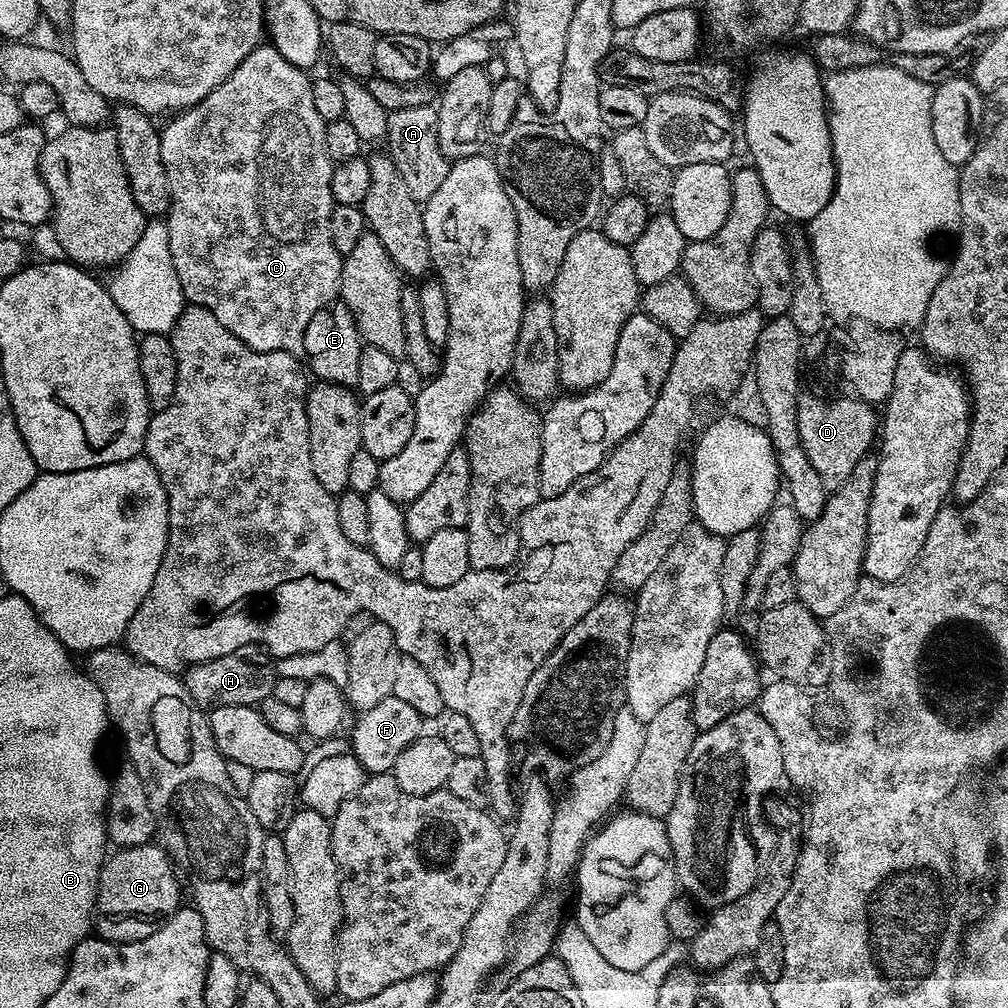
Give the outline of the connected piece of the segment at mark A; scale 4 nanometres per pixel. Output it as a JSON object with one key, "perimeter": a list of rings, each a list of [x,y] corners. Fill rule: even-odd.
{"perimeter":[[[432,104],[413,106],[405,109],[389,111],[386,126],[387,155],[392,157],[394,166],[398,166],[398,174],[410,190],[417,202],[426,202],[442,186],[450,167],[447,156],[442,154],[438,146],[438,118]]]}

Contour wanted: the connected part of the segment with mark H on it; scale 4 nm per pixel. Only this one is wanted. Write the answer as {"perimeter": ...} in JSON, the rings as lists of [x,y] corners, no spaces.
{"perimeter":[[[247,644],[222,658],[192,665],[182,679],[192,701],[200,708],[211,710],[218,706],[258,706],[271,696],[276,677],[273,657],[263,647]]]}

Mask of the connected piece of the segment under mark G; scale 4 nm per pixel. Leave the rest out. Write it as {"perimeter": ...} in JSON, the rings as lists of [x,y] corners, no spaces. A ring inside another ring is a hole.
{"perimeter":[[[149,842],[133,848],[113,851],[100,871],[100,889],[96,891],[94,932],[99,939],[129,944],[154,934],[161,924],[181,907],[177,869],[159,843]]]}

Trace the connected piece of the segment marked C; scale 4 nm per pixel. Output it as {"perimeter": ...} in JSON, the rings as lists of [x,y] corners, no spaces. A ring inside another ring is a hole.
{"perimeter":[[[261,43],[250,54],[246,54],[246,58],[242,58],[242,62],[236,67],[234,74],[230,74],[230,78],[226,78],[226,82],[222,82],[206,98],[202,98],[202,102],[198,102],[192,108],[183,109],[179,114],[173,115],[169,119],[172,121],[166,126],[163,125],[160,133],[162,166],[166,166],[166,179],[170,181],[170,198],[172,199],[172,205],[166,217],[168,233],[170,234],[170,258],[174,258],[174,270],[178,270],[178,282],[182,282],[185,301],[189,305],[197,304],[206,310],[210,310],[210,314],[214,314],[214,318],[218,318],[218,322],[222,322],[222,326],[226,326],[226,330],[230,330],[230,334],[234,334],[234,338],[238,338],[246,346],[250,346],[259,352],[285,352],[297,358],[305,355],[304,335],[306,334],[306,326],[310,326],[310,318],[314,318],[314,314],[318,314],[318,310],[327,308],[329,304],[337,299],[340,291],[340,265],[342,263],[342,257],[338,254],[338,250],[334,250],[334,241],[330,238],[330,214],[334,203],[330,194],[330,178],[332,177],[334,162],[326,154],[326,142],[324,141],[326,121],[320,117],[318,110],[314,110],[312,80],[308,75],[309,73],[305,69],[286,62],[286,58],[282,58],[282,54],[278,54],[278,50],[272,47],[271,43]]]}

